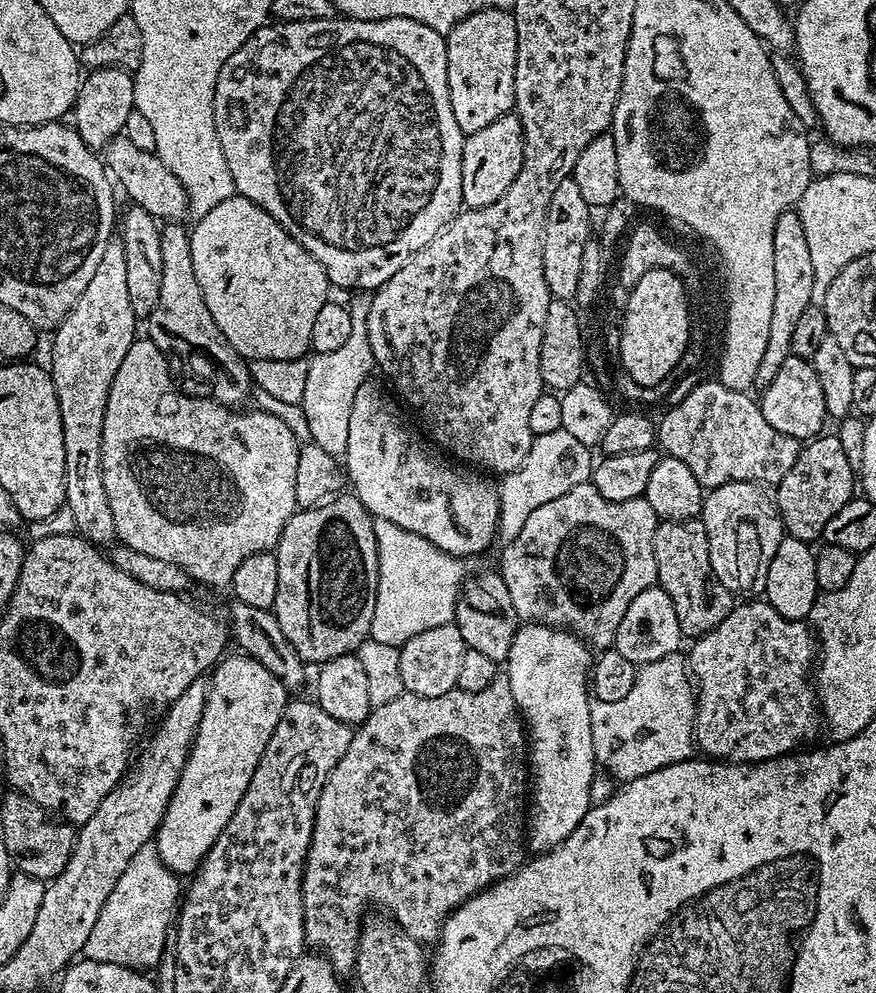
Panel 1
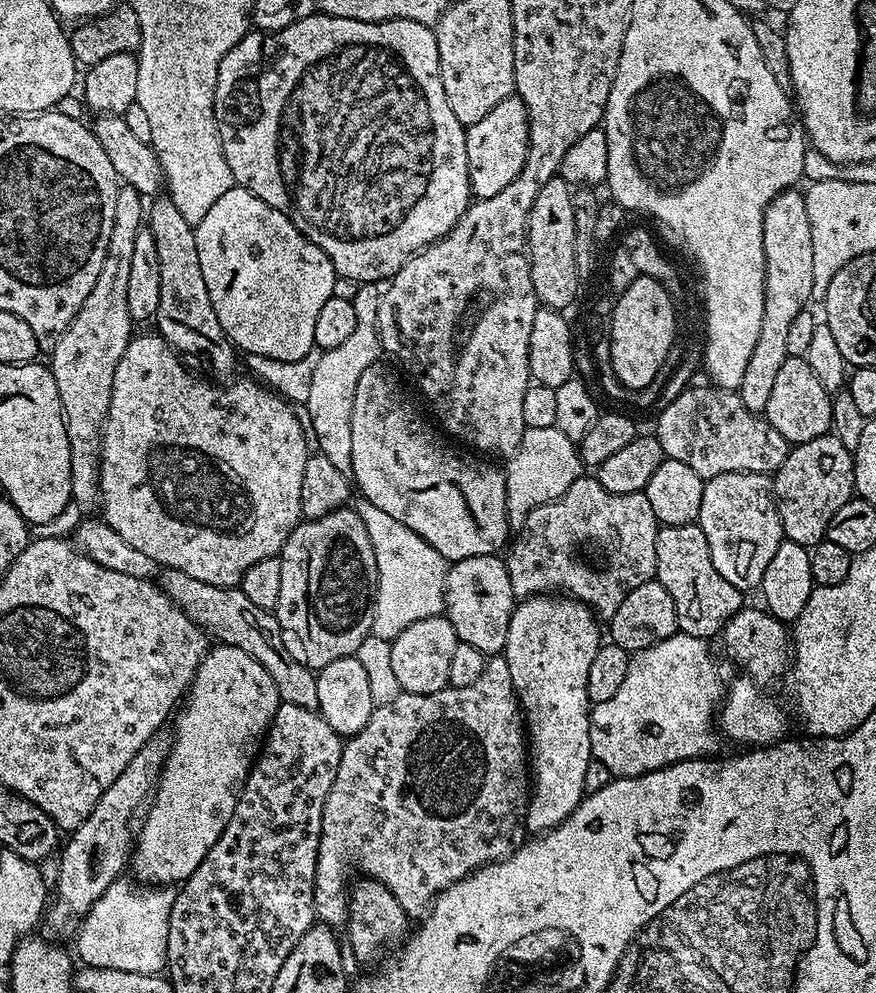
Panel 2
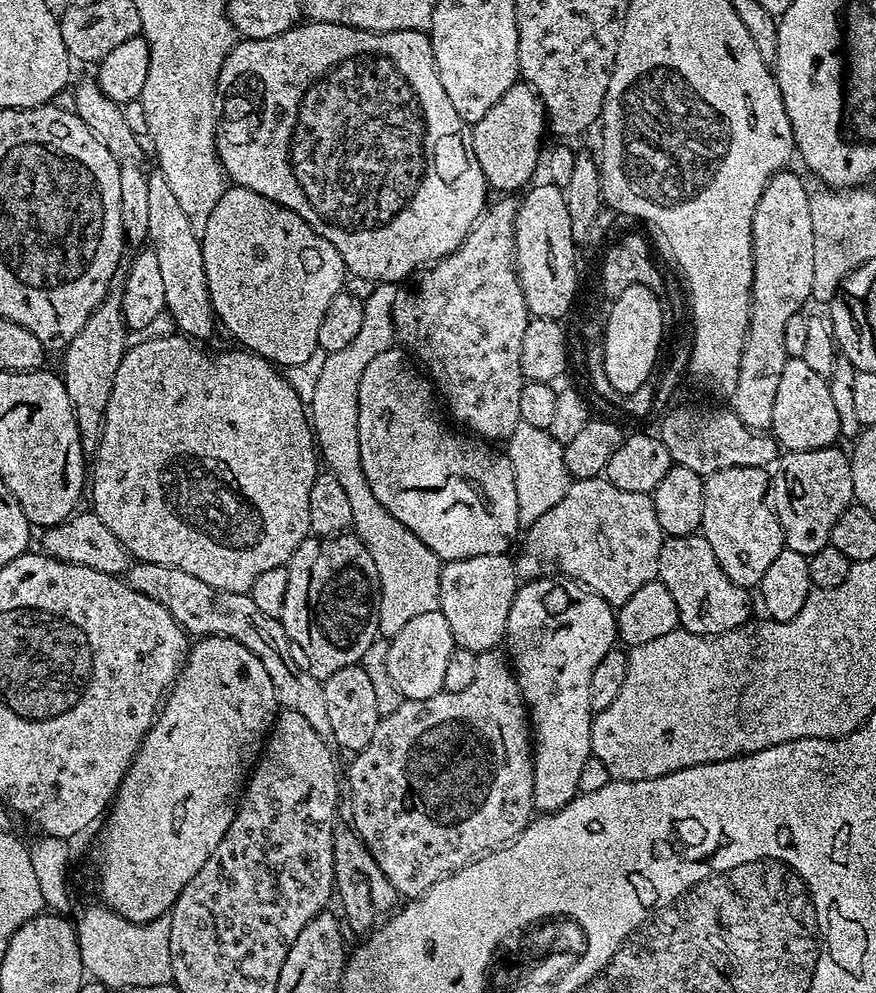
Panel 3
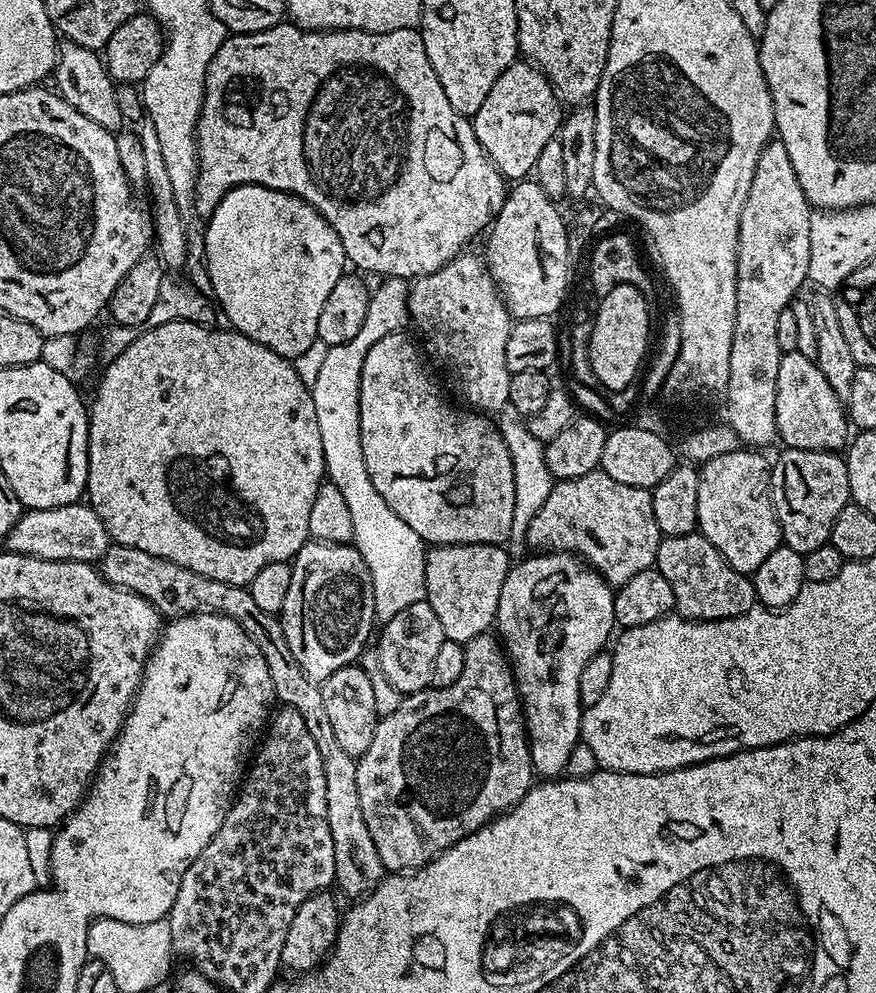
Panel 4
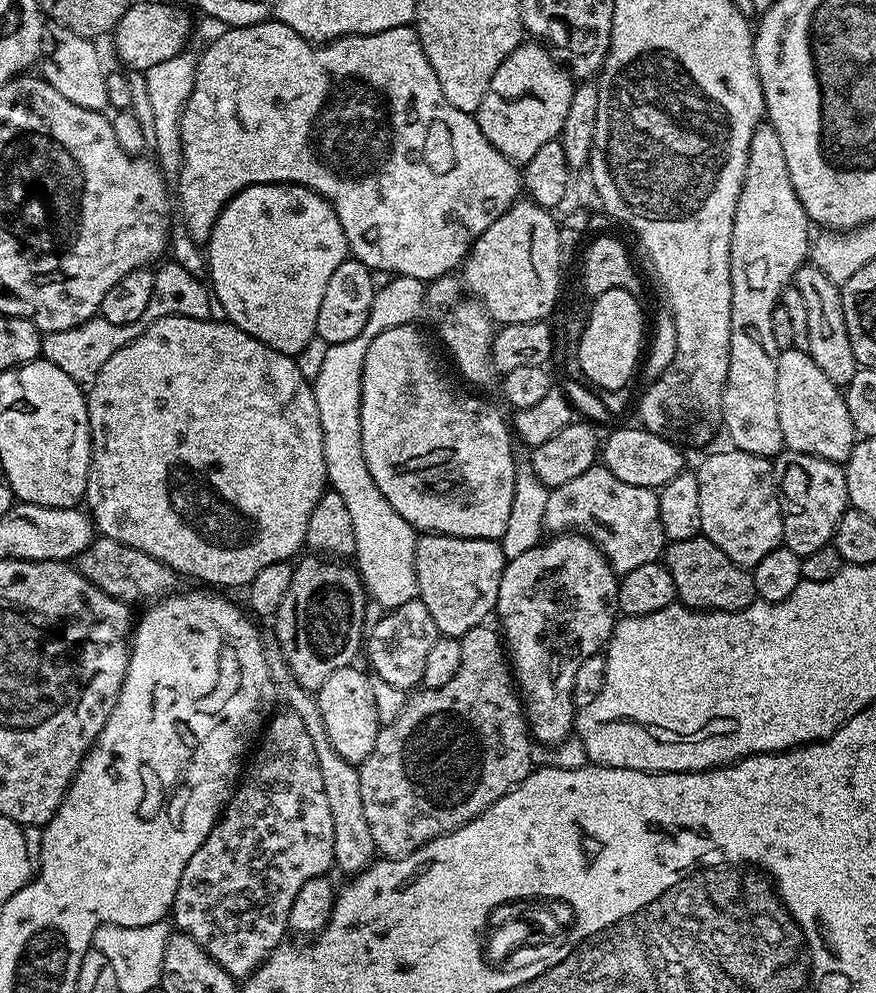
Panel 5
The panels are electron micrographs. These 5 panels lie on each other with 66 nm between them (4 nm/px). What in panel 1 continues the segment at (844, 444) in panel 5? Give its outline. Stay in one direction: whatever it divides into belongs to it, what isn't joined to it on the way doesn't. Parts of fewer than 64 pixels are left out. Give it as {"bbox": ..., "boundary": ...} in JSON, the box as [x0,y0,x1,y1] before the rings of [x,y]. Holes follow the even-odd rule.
{"bbox":[759,356,829,442],"boundary":[[[788,356],[778,374],[774,374],[774,382],[762,389],[761,396],[764,397],[759,397],[760,409],[774,430],[782,430],[782,434],[801,442],[807,442],[825,431],[824,420],[829,419],[826,398],[822,398],[822,385],[818,383],[818,374],[814,374],[811,359]]]}

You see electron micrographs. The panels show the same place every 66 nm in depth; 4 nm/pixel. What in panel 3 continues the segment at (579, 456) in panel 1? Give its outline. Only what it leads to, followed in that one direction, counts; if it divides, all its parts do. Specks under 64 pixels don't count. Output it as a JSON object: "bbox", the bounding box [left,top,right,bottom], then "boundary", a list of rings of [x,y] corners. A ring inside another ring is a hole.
{"bbox":[506,420,570,526],"boundary":[[[525,420],[517,421],[507,437],[506,455],[514,470],[514,482],[520,507],[520,523],[527,526],[541,516],[566,494],[570,483],[564,461],[564,444],[551,436],[549,429],[530,426]]]}

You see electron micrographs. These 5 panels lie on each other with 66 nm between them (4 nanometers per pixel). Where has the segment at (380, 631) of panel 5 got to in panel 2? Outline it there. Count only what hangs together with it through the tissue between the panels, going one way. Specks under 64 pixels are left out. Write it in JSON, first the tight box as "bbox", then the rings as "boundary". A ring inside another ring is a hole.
{"bbox":[390,615,457,694],"boundary":[[[447,615],[422,618],[422,622],[414,622],[414,626],[406,626],[406,630],[402,630],[402,634],[398,634],[392,641],[390,650],[394,674],[401,689],[414,694],[434,694],[449,687],[450,657],[454,655],[454,646],[457,643],[456,631]]]}

